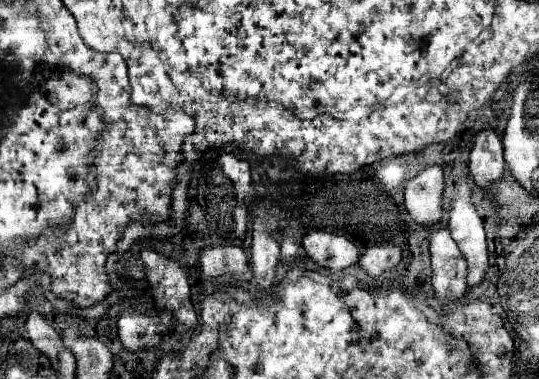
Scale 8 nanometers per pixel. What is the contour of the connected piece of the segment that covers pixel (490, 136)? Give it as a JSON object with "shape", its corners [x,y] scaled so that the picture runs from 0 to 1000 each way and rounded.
{"shape":[[[902,338],[883,354],[868,443],[879,480],[894,496],[935,464],[935,391],[917,343]]]}

